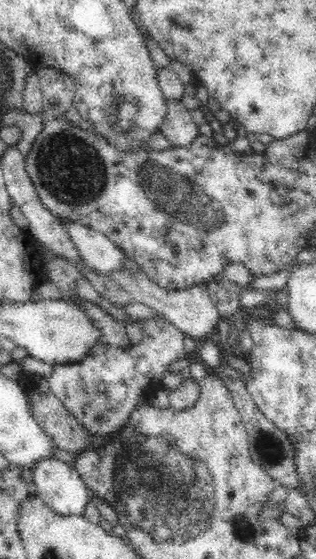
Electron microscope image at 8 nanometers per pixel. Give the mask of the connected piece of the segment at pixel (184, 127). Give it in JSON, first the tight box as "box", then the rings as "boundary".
{"box":[158,99,199,146],"boundary":[[[165,99],[165,112],[158,129],[170,145],[185,146],[199,133],[198,126],[181,101]]]}

